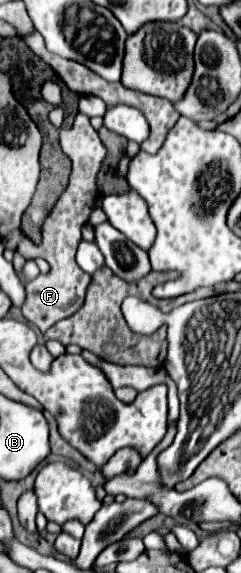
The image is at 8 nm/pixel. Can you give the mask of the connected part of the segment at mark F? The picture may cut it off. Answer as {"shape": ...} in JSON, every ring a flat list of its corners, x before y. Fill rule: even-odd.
{"shape":[[81,112,77,114,73,128,61,130,61,132,69,132,71,140,75,140,75,142,71,142,67,136,61,136,61,150,69,156,71,166,73,166,71,176,69,176,69,184,41,226,41,236,43,236,41,244,33,244,29,238,23,238,17,246,17,250,25,258,39,258,41,256,51,266,47,274,39,274,33,282,29,282,25,286,27,288,27,300,23,302,23,316,27,318,27,322,35,322,35,326,43,334,53,324,57,324,59,320,73,316,85,300,85,292,87,292,87,286,91,282,91,276,79,268,79,264,75,262,75,252,77,252,77,244,81,240,81,224,87,222,91,210,95,208,95,200,99,198,99,190,95,184,97,164,93,164,93,152,105,152,105,146,101,144,97,130,91,126,89,118],[79,150,93,150,93,152,79,152]]}

